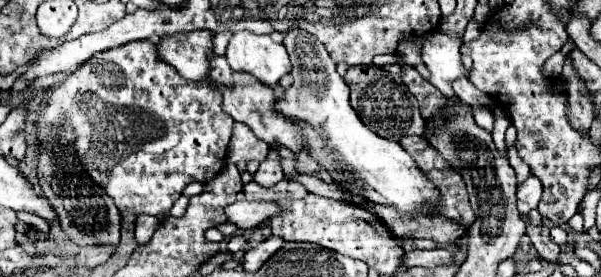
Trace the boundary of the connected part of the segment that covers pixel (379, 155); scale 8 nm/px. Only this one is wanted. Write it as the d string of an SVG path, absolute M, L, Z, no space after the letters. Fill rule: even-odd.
M290 29L284 33L284 47L292 61L294 85L286 89L278 109L304 127L316 161L330 171L336 183L352 191L364 191L364 197L372 203L396 207L400 213L434 215L432 203L440 197L438 191L396 141L382 139L360 121L350 105L348 85L336 73L336 63L324 45L308 31Z

